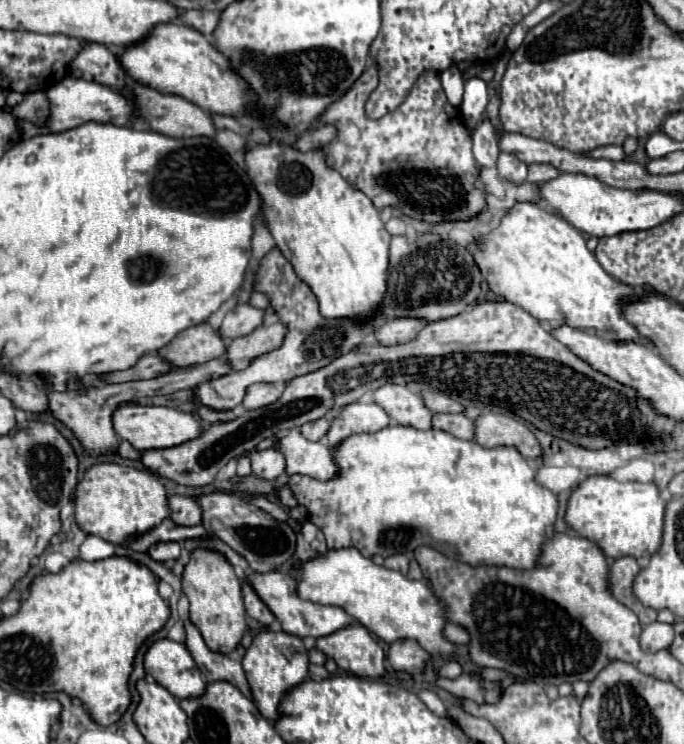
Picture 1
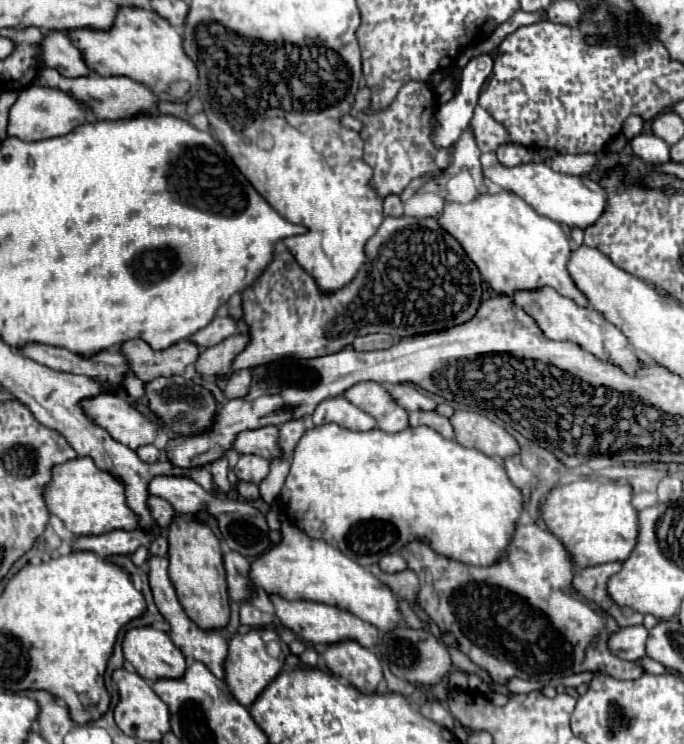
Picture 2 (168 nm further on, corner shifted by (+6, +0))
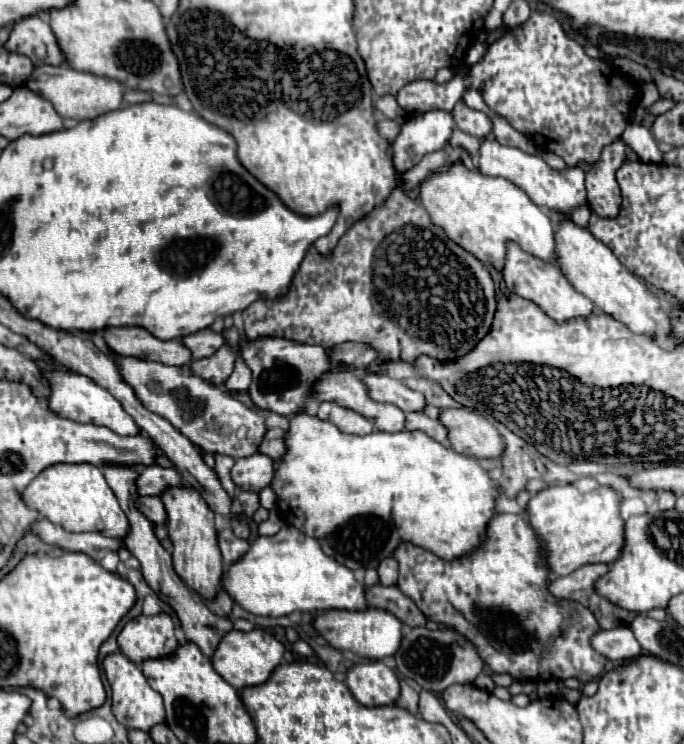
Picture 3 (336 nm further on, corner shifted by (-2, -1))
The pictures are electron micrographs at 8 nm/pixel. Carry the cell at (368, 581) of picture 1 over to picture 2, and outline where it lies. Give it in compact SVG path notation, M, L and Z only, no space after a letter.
M289 521L281 523L281 541L275 547L271 547L271 551L267 551L267 555L259 555L259 559L255 559L251 563L249 579L251 579L251 587L255 591L263 587L263 591L267 595L281 595L287 601L303 599L303 601L317 601L317 603L335 605L339 609L345 609L345 611L357 615L359 619L363 619L363 621L367 621L371 625L375 625L379 631L395 629L397 623L401 621L397 597L391 593L391 589L387 585L383 585L375 575L371 575L359 563L347 559L341 551L337 551L329 543L325 543L321 539L311 539L309 535L299 531L299 527L295 527Z

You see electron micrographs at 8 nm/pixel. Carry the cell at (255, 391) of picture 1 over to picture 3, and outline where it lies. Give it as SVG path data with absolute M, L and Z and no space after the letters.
M237 358L235 370L233 370L233 374L227 378L225 388L227 388L229 392L245 392L245 390L247 390L247 384L251 384L251 370L247 368L247 364L245 364L241 358Z

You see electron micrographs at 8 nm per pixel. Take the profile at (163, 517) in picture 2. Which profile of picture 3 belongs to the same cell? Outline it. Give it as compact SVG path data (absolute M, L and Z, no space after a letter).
M141 496L139 510L155 524L167 524L167 512L159 496Z

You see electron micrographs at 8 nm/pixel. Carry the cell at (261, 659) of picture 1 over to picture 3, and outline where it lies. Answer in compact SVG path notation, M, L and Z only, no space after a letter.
M255 628L251 632L239 632L239 630L231 630L219 644L219 648L215 650L213 656L213 668L217 670L219 676L223 676L223 680L227 680L233 688L243 690L247 686L259 686L263 682L267 682L267 678L271 676L271 672L281 664L283 660L283 644L271 636L269 632Z

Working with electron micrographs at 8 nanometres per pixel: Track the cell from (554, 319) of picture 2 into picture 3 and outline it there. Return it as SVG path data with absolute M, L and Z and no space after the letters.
M509 244L503 280L511 292L519 294L525 300L535 302L555 322L565 322L569 318L579 318L579 316L591 316L593 312L597 312L595 304L589 298L585 298L581 292L577 292L555 264L545 264L543 260L525 254L517 244Z

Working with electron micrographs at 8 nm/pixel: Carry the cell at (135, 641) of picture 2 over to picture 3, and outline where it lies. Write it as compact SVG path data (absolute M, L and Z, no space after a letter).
M167 614L139 616L129 620L123 626L117 642L121 652L137 666L141 666L145 660L171 656L179 648L173 622Z

